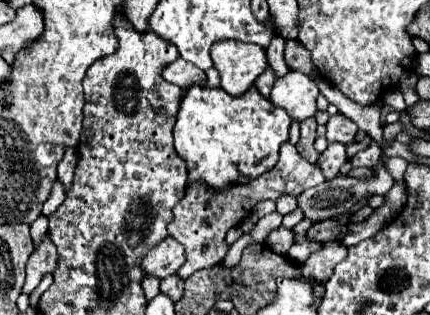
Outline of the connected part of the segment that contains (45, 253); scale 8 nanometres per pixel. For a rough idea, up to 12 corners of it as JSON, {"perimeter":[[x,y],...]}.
{"perimeter":[[49,236],[27,262],[23,292],[33,292],[43,274],[57,266]]}

